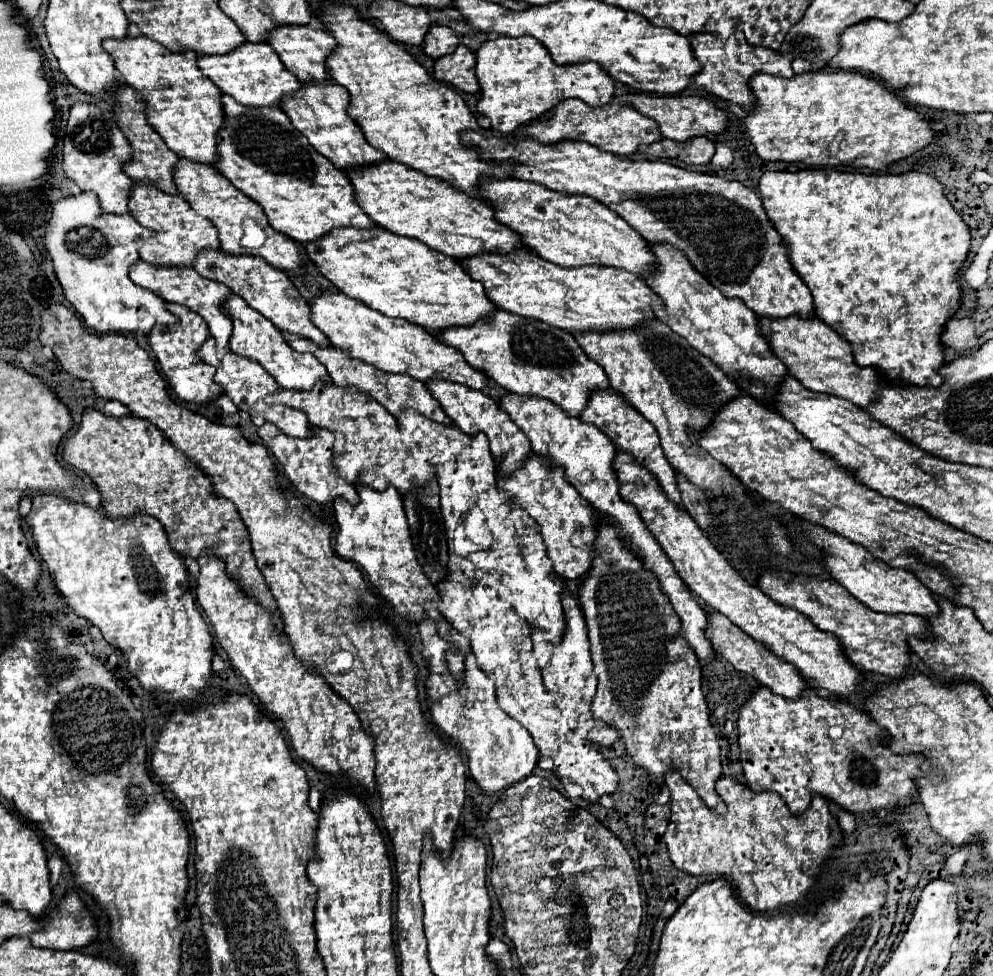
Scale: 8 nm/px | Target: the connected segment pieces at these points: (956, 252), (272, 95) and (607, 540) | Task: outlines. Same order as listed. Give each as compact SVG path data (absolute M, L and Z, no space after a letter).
M805 168L799 172L765 172L759 180L759 196L763 200L763 208L771 222L775 224L775 230L785 238L785 246L789 252L789 262L795 268L795 272L803 278L803 282L809 286L813 300L815 300L815 314L831 326L837 334L841 334L851 346L853 356L859 366L875 366L883 376L889 378L903 378L907 384L915 386L939 386L943 378L937 374L939 366L943 364L943 348L939 342L941 330L953 310L959 308L959 296L961 288L957 282L957 272L963 266L963 260L969 252L969 228L963 222L963 218L955 212L951 202L945 196L943 184L931 174L923 172L903 172L903 174L855 174L855 172L839 172L835 168Z
M243 42L239 48L223 56L199 56L197 64L203 76L213 80L223 94L229 94L239 104L251 108L279 108L285 98L301 90L301 82L283 66L269 42Z
M601 526L599 528L599 538L595 540L595 550L597 550L597 556L595 556L595 562L591 566L591 570L587 572L587 578L579 590L579 602L581 602L581 608L583 608L583 616L585 616L585 622L587 622L587 630L589 630L589 642L591 642L591 658L593 658L593 672L597 674L599 678L599 686L597 686L597 694L593 696L593 704L591 704L591 712L593 712L593 718L595 720L603 720L607 726L615 728L621 736L621 740L625 742L625 748L627 748L627 756L631 758L631 762L639 768L643 768L649 776L651 782L663 786L665 784L665 774L669 770L679 770L683 780L695 788L695 792L701 796L701 800L707 804L707 808L713 812L713 814L725 814L727 812L727 806L725 802L719 798L719 794L715 792L715 784L717 780L721 778L721 758L719 758L719 744L717 744L717 736L713 732L713 726L709 722L709 708L707 708L707 702L705 702L705 694L701 690L701 666L697 662L697 656L695 652L689 648L689 644L681 638L681 626L679 626L679 616L675 614L675 610L671 610L671 604L667 600L667 596L659 590L659 582L657 578L653 576L653 572L649 570L643 570L641 568L641 562L639 558L635 558L631 554L631 550L619 540L617 536L617 530L611 528L611 526Z

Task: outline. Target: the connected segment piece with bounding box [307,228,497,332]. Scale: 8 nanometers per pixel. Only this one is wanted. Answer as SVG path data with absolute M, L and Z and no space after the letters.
M335 228L323 240L307 244L307 256L349 298L357 298L385 316L403 318L433 332L453 326L473 326L497 310L487 298L483 284L473 280L457 260L433 252L419 240L403 238L383 228L367 232Z

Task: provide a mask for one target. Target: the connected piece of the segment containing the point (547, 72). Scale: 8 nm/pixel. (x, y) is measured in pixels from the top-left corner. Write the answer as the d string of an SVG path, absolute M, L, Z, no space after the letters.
M533 36L487 40L477 50L475 74L481 86L477 110L491 120L491 128L501 134L513 134L519 126L543 116L561 100L579 98L589 106L603 106L615 94L615 80L595 62L557 66L547 48Z

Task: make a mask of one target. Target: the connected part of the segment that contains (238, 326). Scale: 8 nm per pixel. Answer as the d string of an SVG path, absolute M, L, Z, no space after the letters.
M229 296L225 302L227 314L233 320L233 334L229 340L229 346L235 354L245 356L249 360L255 360L257 364L261 364L281 388L293 388L293 390L311 390L315 382L323 382L323 384L331 384L329 380L329 372L325 370L325 366L311 354L299 354L295 352L287 340L283 338L283 334L267 320L263 320L263 316L259 316L259 312L255 312L253 308L247 308L247 304L243 304L243 300L239 300L239 296Z

